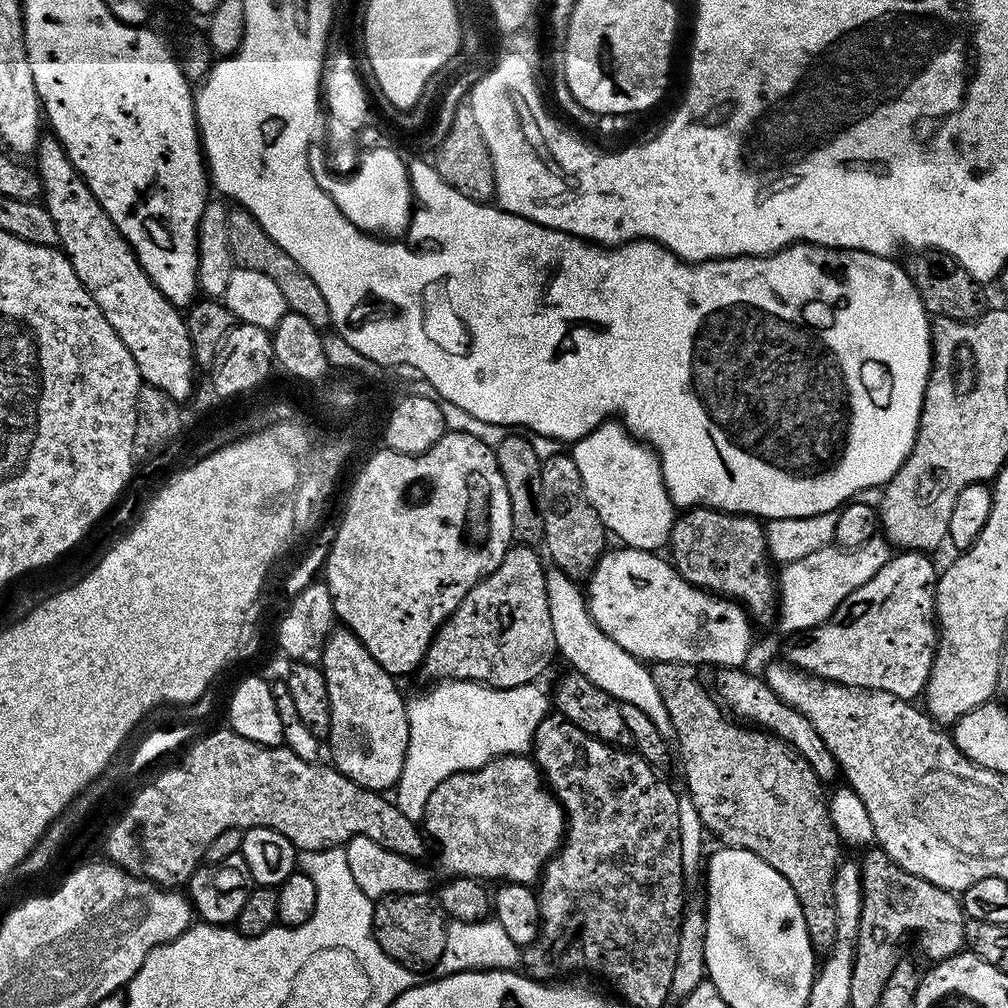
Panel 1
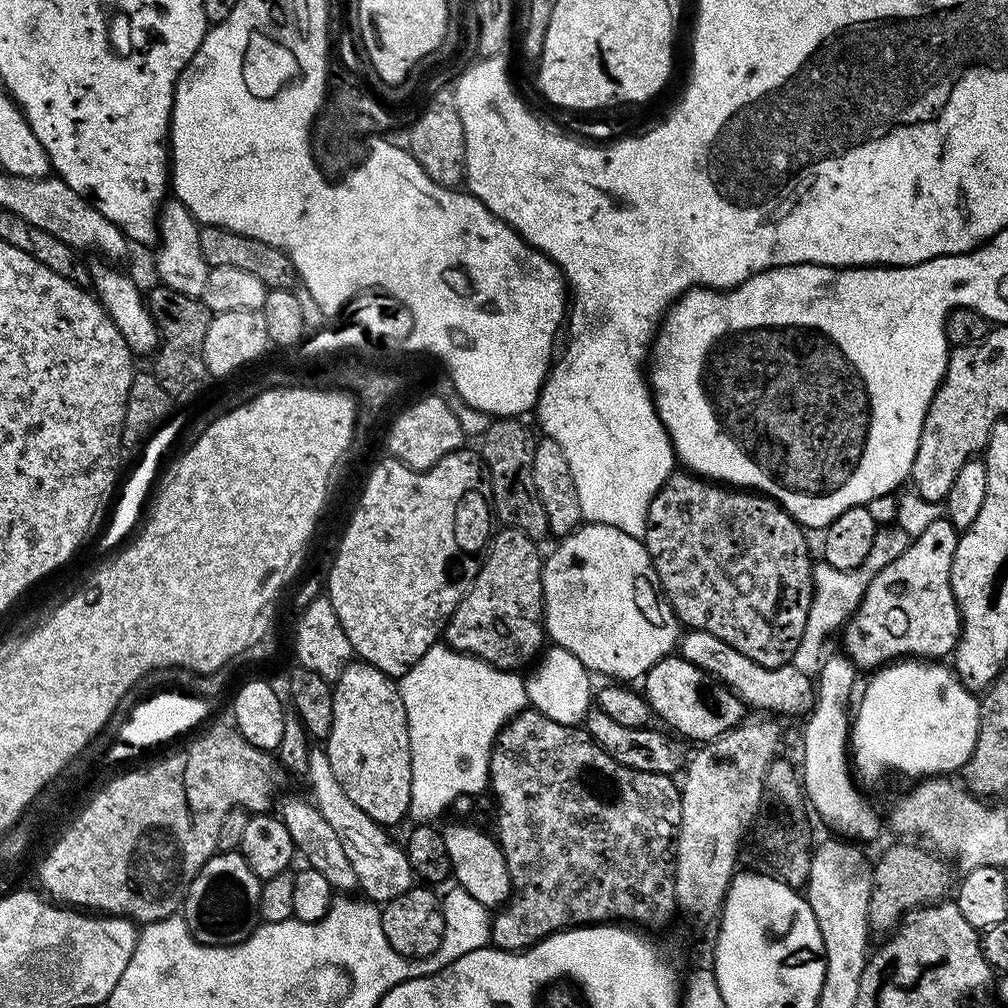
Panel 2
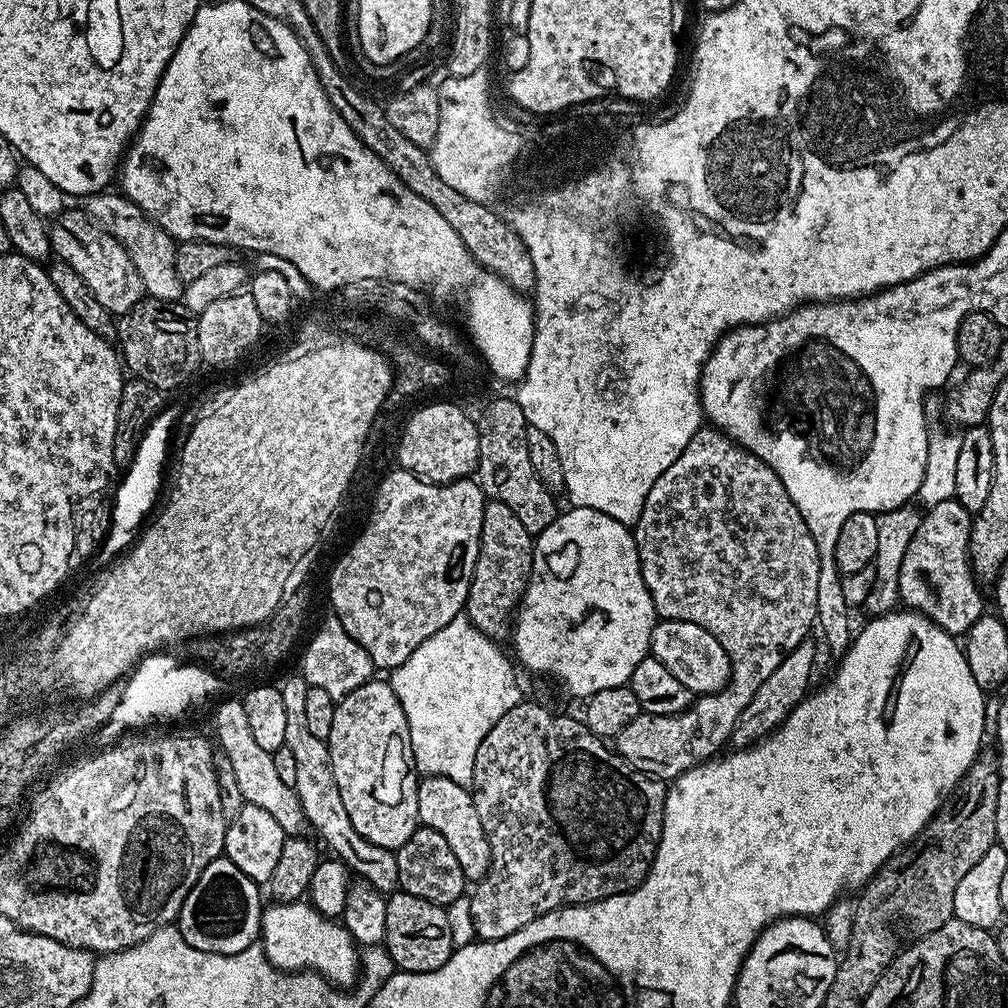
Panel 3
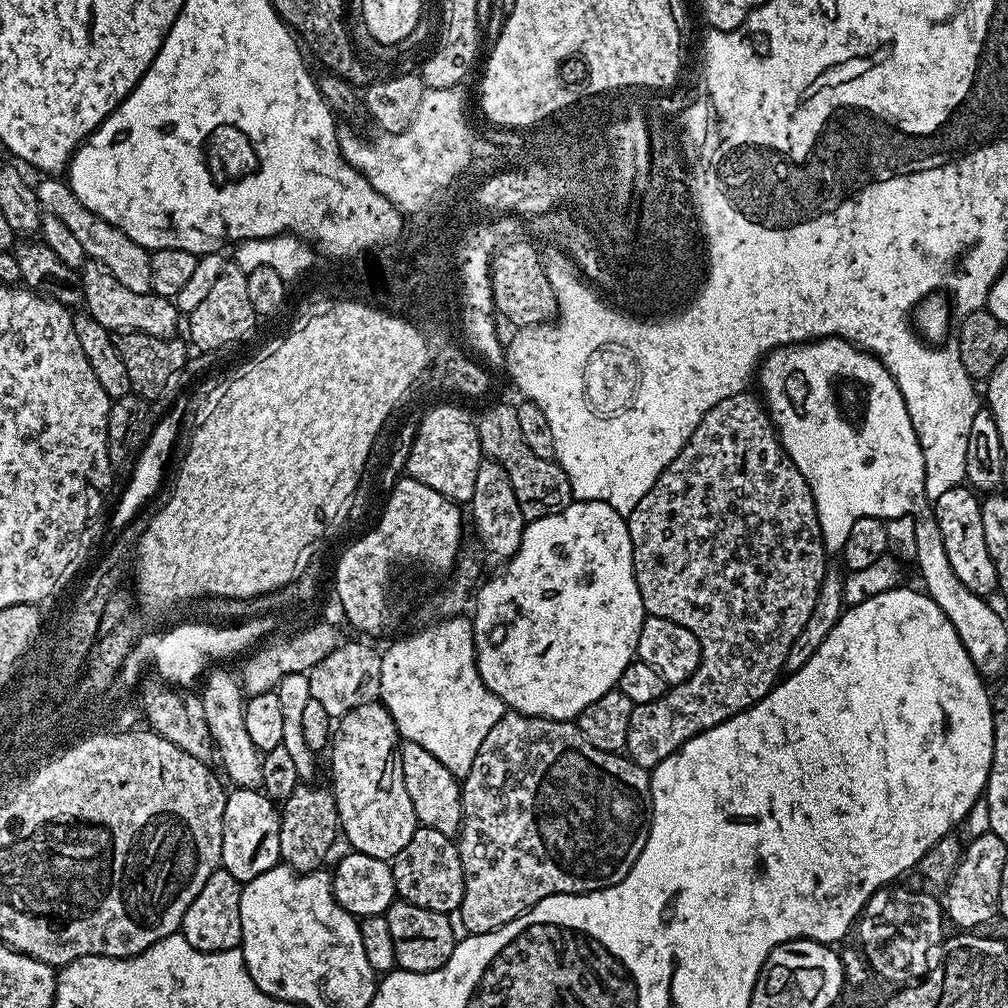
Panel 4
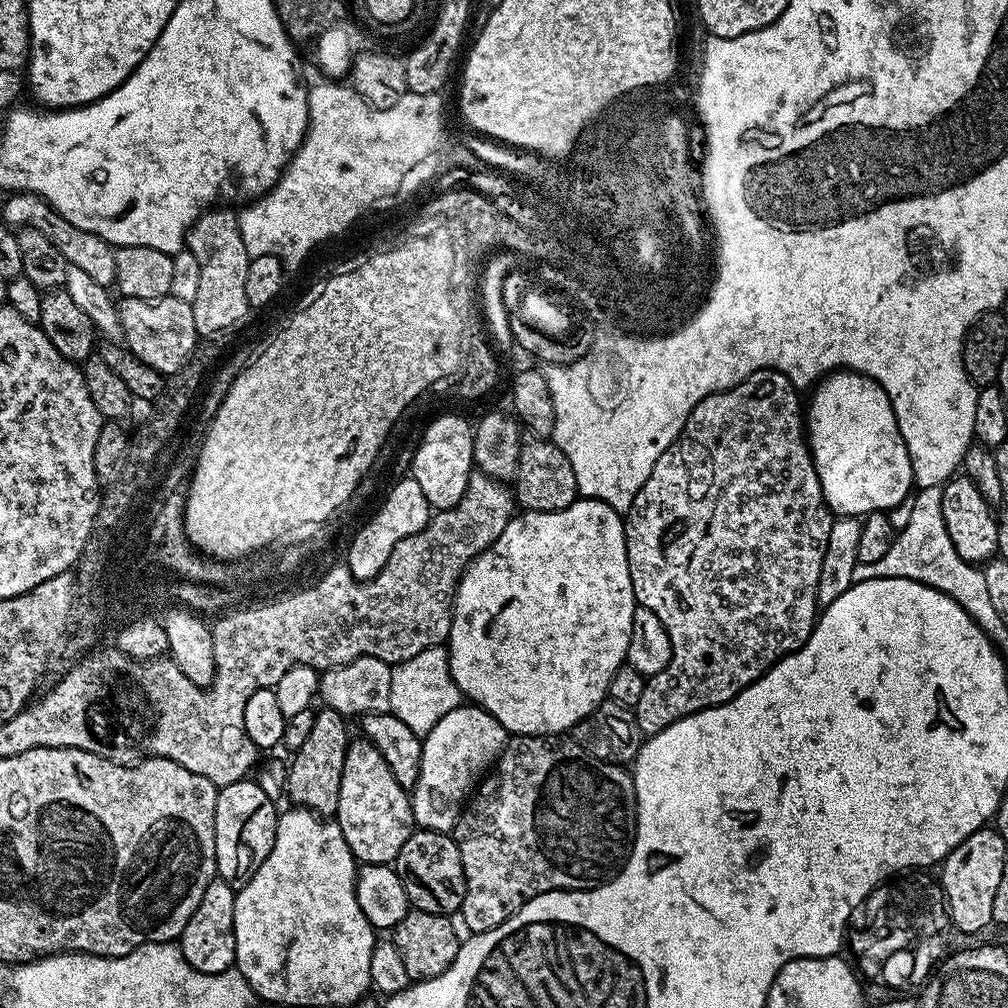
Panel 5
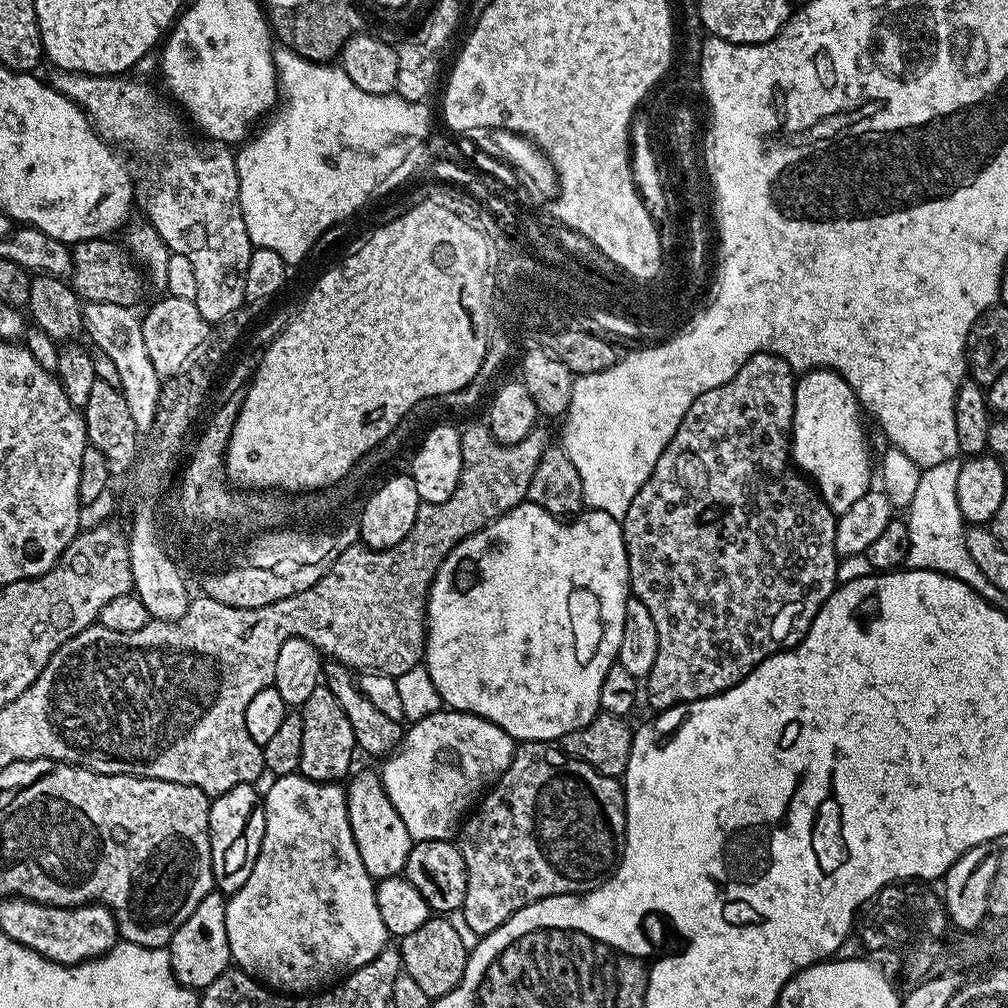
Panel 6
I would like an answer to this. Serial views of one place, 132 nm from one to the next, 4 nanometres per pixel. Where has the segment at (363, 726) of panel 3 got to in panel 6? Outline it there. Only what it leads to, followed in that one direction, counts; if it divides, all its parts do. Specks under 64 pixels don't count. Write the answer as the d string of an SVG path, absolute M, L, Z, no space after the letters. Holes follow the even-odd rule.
M379 771L358 772L346 784L350 830L354 834L354 846L358 846L358 858L362 858L362 866L366 866L373 881L379 882L404 872L414 841L402 818L398 818L394 802L390 802L386 790L380 785Z

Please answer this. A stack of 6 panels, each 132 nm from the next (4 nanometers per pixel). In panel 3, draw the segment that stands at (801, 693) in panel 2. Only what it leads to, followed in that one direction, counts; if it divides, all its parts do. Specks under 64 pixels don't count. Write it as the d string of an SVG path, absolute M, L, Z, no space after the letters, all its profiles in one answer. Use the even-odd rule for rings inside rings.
M660 620L652 631L650 655L662 662L662 666L666 666L666 670L670 670L670 674L674 674L674 678L678 678L678 682L682 682L682 686L693 694L720 692L728 685L732 675L732 664L728 661L726 650L722 650L722 642L718 642L710 630L694 622Z

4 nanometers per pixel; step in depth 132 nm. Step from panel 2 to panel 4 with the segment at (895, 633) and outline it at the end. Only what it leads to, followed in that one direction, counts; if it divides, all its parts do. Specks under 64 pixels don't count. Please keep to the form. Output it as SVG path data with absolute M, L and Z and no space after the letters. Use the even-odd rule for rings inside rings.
M961 486L946 490L946 494L942 494L942 498L934 501L935 512L937 516L938 526L944 535L946 554L949 555L950 566L953 567L954 574L972 591L980 597L991 597L991 592L997 591L996 571L994 570L994 562L990 562L990 550L986 550L986 537L982 531L982 510L980 509L981 497L977 495L971 487Z

